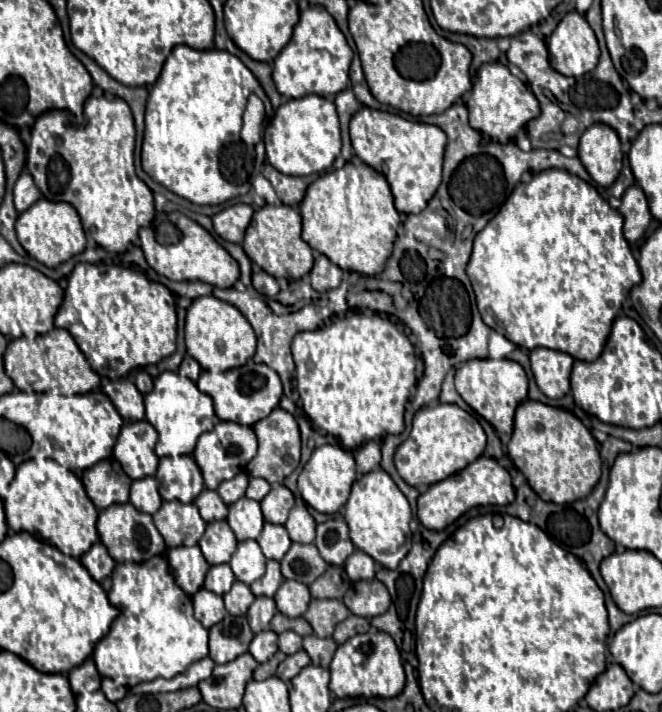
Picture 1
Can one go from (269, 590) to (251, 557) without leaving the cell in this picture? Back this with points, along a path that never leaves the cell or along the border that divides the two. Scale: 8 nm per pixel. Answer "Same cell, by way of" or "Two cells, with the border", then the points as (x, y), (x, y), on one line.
Two cells, with the border (250, 586), (251, 583), (254, 583), (255, 581), (257, 581), (257, 579), (260, 579), (265, 574), (266, 564), (268, 560)

